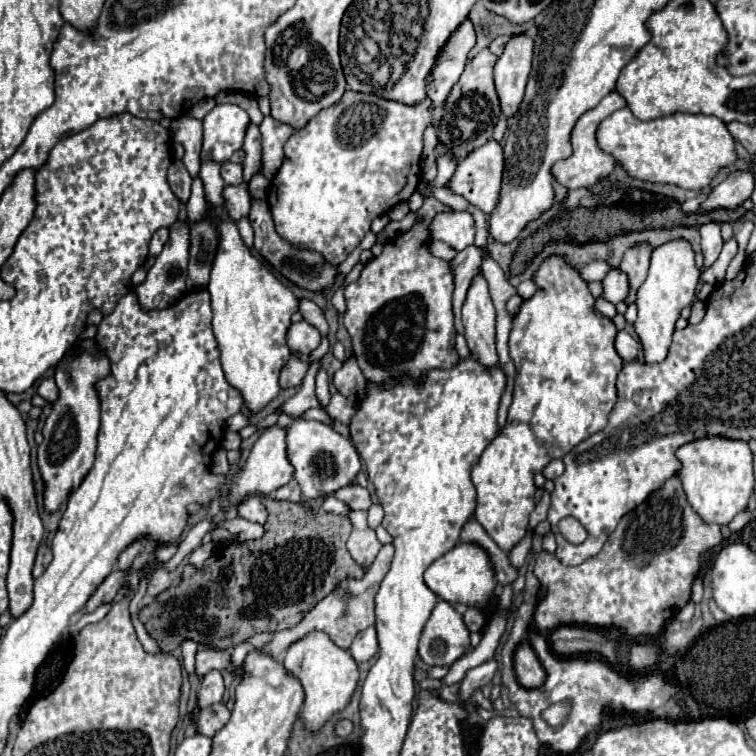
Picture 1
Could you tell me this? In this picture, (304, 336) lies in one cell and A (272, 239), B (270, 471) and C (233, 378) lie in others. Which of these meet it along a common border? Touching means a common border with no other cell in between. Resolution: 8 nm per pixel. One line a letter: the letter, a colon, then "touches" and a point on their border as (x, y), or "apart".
A: apart
B: apart
C: touches (287, 339)

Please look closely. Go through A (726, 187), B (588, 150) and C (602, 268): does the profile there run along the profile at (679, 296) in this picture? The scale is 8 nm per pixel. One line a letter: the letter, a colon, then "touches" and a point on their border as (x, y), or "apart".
A: apart
B: apart
C: apart

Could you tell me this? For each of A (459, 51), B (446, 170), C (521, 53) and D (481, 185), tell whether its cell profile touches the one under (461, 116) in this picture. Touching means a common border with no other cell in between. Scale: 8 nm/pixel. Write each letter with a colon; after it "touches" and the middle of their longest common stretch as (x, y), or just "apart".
A: touches (455, 83)
B: touches (451, 156)
C: touches (498, 99)
D: touches (474, 150)

